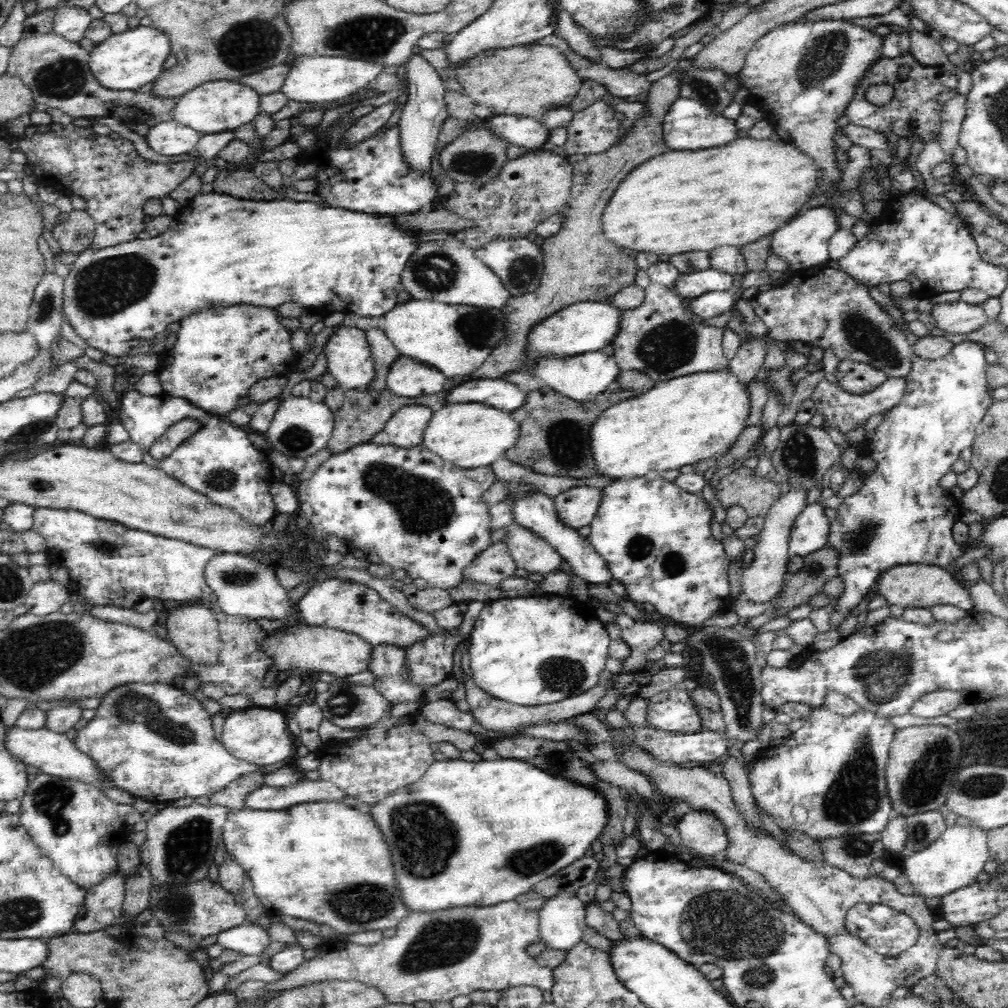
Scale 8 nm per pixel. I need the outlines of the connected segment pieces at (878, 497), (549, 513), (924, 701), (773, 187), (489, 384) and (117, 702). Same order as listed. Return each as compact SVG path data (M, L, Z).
M958 338L946 356L928 360L927 357L915 354L910 358L912 359L912 368L909 369L909 374L905 378L907 380L907 385L904 396L901 397L898 404L893 405L893 407L883 416L880 426L878 426L878 430L876 430L876 434L874 434L874 438L870 440L870 444L866 444L866 452L870 454L870 458L874 458L878 461L878 468L876 468L872 474L868 474L868 478L864 480L860 492L856 492L844 498L844 504L838 508L838 518L829 525L827 544L828 546L832 546L835 550L838 550L838 553L840 554L838 573L839 576L842 577L845 587L845 592L840 596L840 599L834 602L836 608L829 621L829 628L832 630L838 629L840 623L849 616L848 613L850 610L856 610L856 606L858 606L862 600L871 597L872 587L879 582L878 578L882 577L885 572L890 571L892 568L902 567L906 564L932 564L939 565L940 567L948 567L952 560L960 558L964 546L958 546L958 543L952 540L952 524L954 524L954 522L946 522L946 520L950 518L948 512L954 512L952 518L958 518L958 514L956 514L958 510L948 508L948 506L954 504L954 498L948 498L948 496L944 494L944 488L938 486L938 482L940 482L940 478L942 478L944 474L951 471L950 467L959 459L962 452L969 451L975 439L976 427L979 426L979 422L982 420L990 403L993 401L990 399L990 395L988 395L989 382L987 381L986 368L988 368L989 364L986 363L986 358L984 357L986 356L984 353L984 348L986 347L986 344L980 342Z
M538 490L530 492L530 494L520 496L518 500L512 502L512 513L514 513L516 525L529 529L538 537L544 538L564 558L565 567L572 575L580 576L590 585L608 586L610 584L612 573L610 573L606 562L596 553L586 538L560 521L552 497Z
M935 690L921 696L912 706L909 712L922 718L936 718L944 716L954 710L958 704L965 702L962 693L955 690Z
M737 137L712 148L690 150L668 150L633 168L611 196L603 212L603 228L608 240L622 248L636 252L668 254L712 250L718 246L744 246L771 235L789 222L790 216L810 200L808 194L818 192L816 180L825 178L822 166L816 166L812 158L804 156L798 148L784 142L752 140Z
M503 378L472 379L448 391L445 401L479 401L511 413L527 402L527 395Z
M164 683L124 684L124 688L113 688L112 692L102 695L101 704L96 710L94 718L78 730L73 740L75 747L98 761L102 771L119 788L143 801L160 804L179 798L212 796L224 790L232 780L248 772L264 770L264 766L240 760L225 749L214 735L212 716L202 705L201 697L182 687Z

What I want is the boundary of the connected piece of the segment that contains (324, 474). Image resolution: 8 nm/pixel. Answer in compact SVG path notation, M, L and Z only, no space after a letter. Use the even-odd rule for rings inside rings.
M371 441L364 444L353 446L345 449L344 452L338 452L330 455L328 460L322 463L322 466L314 472L314 476L308 482L302 482L298 486L296 494L298 494L299 508L302 508L302 513L306 514L306 519L310 520L314 532L318 536L326 536L326 534L334 534L342 540L346 540L348 546L356 546L366 554L366 560L369 564L387 564L392 569L404 570L410 578L424 578L429 587L440 588L448 591L449 588L457 587L464 583L462 575L464 570L472 563L484 550L488 549L492 543L491 520L489 518L490 505L482 500L482 494L497 481L492 472L491 465L478 468L460 468L458 465L449 463L447 460L434 454L428 450L423 443L416 447L405 450L405 448L397 447L390 443L386 446L378 446Z

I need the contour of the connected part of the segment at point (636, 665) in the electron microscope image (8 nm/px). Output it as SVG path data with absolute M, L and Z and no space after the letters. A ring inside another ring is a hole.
M598 608L597 616L603 621L611 621L621 628L621 639L630 647L630 656L619 662L619 667L613 671L612 682L616 677L623 673L636 674L646 667L648 662L648 650L652 650L655 646L664 640L663 625L656 621L638 621L632 619L626 613L612 613L606 609Z

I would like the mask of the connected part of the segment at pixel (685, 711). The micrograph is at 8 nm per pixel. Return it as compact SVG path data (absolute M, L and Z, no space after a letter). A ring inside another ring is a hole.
M667 691L668 698L665 701L657 701L656 697L648 699L648 726L688 735L704 730L706 724L690 691Z

